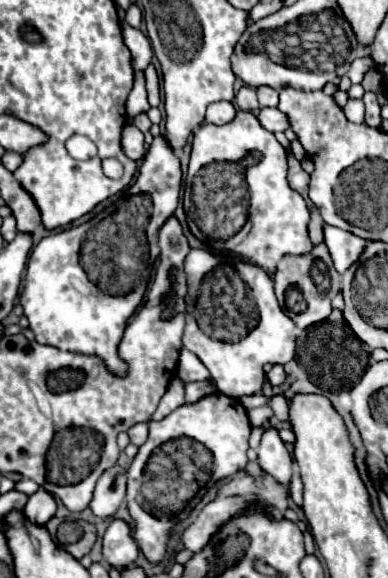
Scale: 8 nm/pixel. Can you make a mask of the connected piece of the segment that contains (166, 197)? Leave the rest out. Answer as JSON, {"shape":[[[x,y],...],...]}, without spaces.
{"shape":[[[155,137],[143,157],[133,185],[127,191],[129,195],[119,199],[115,213],[110,206],[90,222],[51,233],[39,241],[29,257],[25,287],[19,297],[37,343],[51,345],[61,351],[95,355],[113,375],[125,375],[125,371],[129,371],[129,367],[119,359],[117,347],[127,319],[141,305],[147,291],[153,265],[159,257],[159,227],[173,215],[181,186],[182,170],[177,155],[167,145],[165,137]]]}

